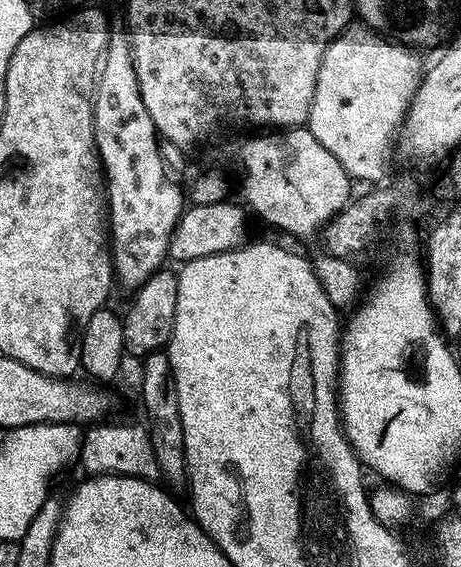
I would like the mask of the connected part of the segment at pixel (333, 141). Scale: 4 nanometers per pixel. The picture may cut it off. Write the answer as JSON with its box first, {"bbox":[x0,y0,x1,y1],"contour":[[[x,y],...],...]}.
{"bbox":[307,30,423,181],"contour":[[[360,30],[338,35],[323,53],[307,126],[315,141],[343,165],[350,180],[381,181],[409,102],[421,83],[423,66],[420,54],[404,43]]]}

